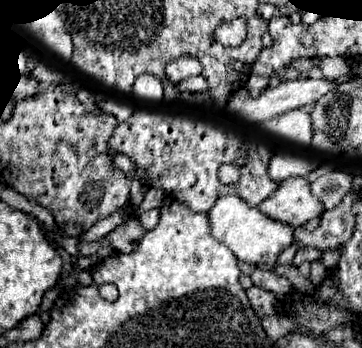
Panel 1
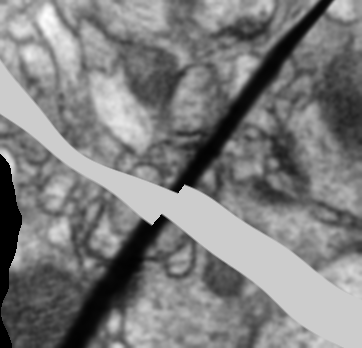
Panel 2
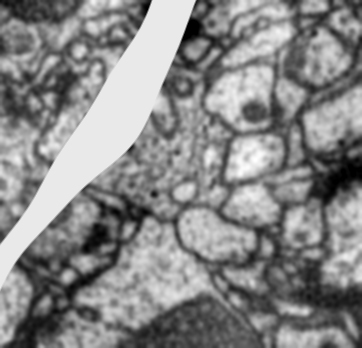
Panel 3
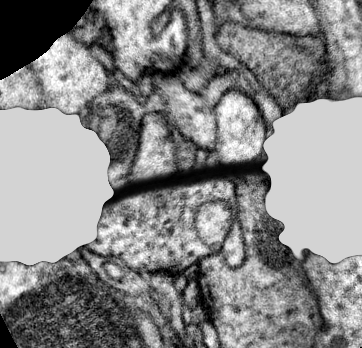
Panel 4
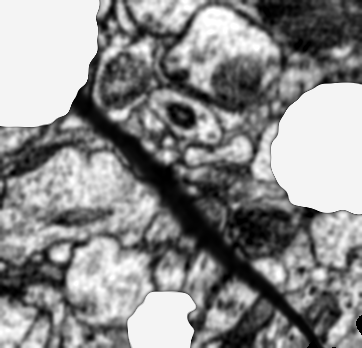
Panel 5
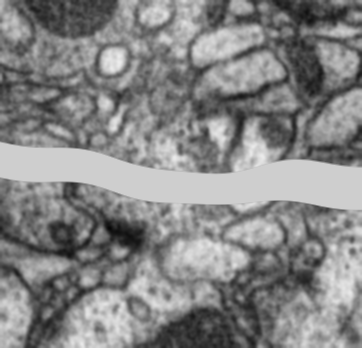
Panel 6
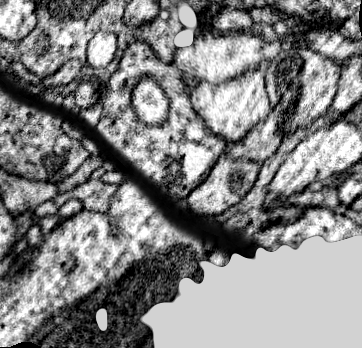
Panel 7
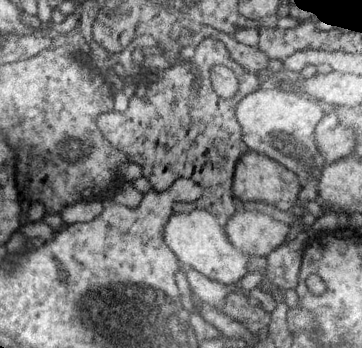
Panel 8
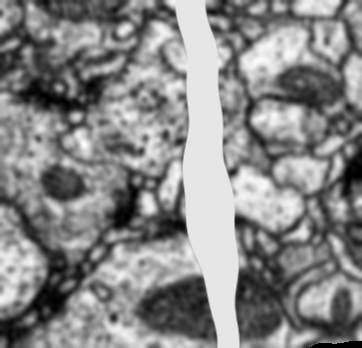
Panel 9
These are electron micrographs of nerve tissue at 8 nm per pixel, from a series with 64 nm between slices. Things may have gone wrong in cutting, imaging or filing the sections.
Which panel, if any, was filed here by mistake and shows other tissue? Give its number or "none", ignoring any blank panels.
5

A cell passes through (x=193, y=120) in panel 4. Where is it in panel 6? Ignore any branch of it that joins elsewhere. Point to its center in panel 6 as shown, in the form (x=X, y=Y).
(x=256, y=234)

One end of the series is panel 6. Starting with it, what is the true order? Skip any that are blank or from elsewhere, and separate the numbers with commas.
6, 7, 1, 3, 8, 9, 2, 4

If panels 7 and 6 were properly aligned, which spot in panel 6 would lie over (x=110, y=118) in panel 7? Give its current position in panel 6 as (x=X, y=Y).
(x=133, y=121)

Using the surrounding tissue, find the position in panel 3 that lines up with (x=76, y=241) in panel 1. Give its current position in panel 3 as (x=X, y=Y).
(x=43, y=260)

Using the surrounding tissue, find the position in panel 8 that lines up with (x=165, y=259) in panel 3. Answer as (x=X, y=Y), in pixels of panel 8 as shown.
(x=141, y=238)

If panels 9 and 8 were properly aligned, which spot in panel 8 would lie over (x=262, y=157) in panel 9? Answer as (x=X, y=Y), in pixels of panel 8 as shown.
(x=229, y=206)

